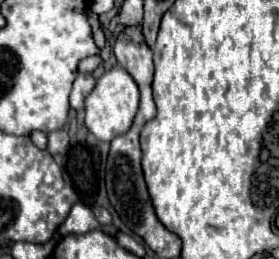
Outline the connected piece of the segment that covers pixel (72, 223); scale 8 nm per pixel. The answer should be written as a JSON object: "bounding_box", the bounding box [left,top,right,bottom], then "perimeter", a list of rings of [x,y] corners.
{"bounding_box":[60,202,116,236],"perimeter":[[[76,202],[68,214],[68,218],[64,220],[64,224],[60,226],[60,234],[66,236],[66,234],[82,234],[86,230],[106,230],[108,234],[116,234],[116,228],[114,226],[100,226],[94,212],[82,204],[82,202]]]}

